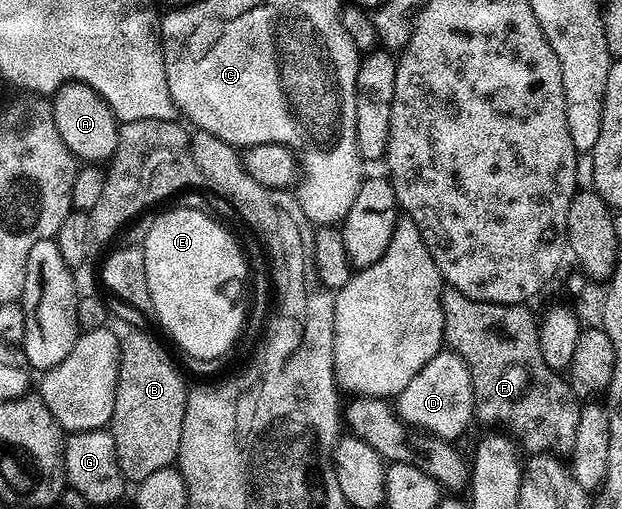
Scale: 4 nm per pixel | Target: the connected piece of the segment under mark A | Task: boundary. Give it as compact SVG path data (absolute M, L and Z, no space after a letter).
M67 82L52 95L55 128L67 144L73 157L85 164L101 164L112 158L117 147L119 123L112 108L102 100L101 94L86 82Z

